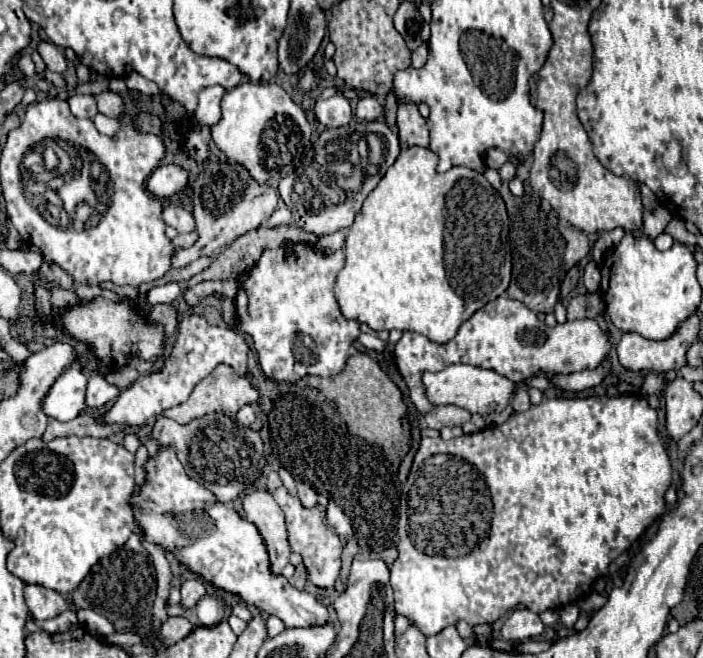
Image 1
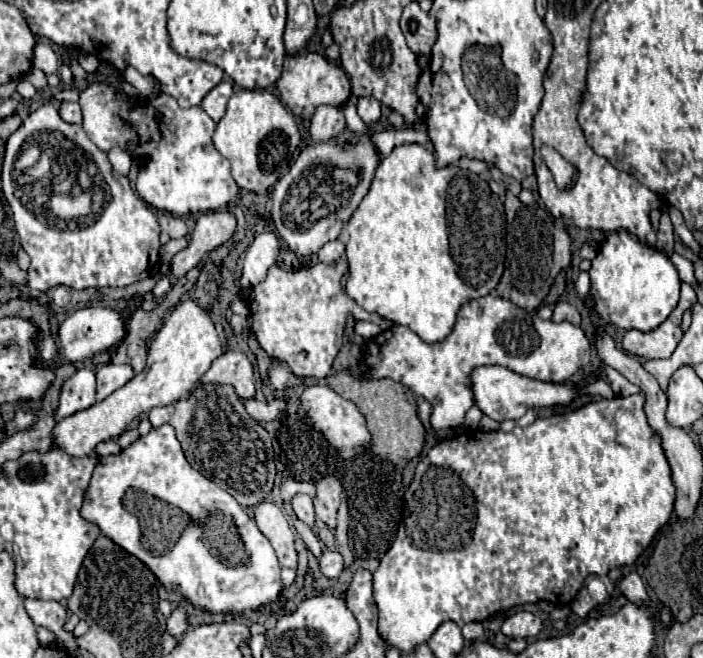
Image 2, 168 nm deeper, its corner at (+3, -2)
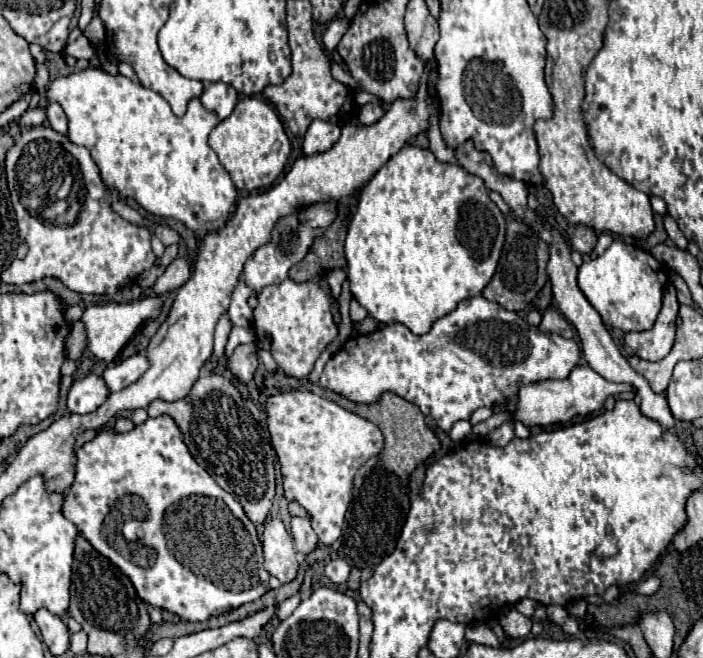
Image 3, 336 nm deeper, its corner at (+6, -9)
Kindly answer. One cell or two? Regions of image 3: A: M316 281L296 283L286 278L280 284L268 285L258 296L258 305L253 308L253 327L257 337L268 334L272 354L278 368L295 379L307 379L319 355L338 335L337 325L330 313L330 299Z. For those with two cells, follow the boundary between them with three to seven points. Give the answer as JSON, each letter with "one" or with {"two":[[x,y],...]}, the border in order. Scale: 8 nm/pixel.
{"A":"one"}

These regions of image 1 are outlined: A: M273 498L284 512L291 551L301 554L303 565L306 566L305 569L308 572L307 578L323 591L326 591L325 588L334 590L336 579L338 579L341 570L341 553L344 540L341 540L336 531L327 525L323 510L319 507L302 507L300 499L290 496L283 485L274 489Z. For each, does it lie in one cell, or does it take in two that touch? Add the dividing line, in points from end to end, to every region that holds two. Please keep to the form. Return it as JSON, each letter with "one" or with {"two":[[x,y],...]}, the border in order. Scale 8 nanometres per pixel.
{"A":"one"}

